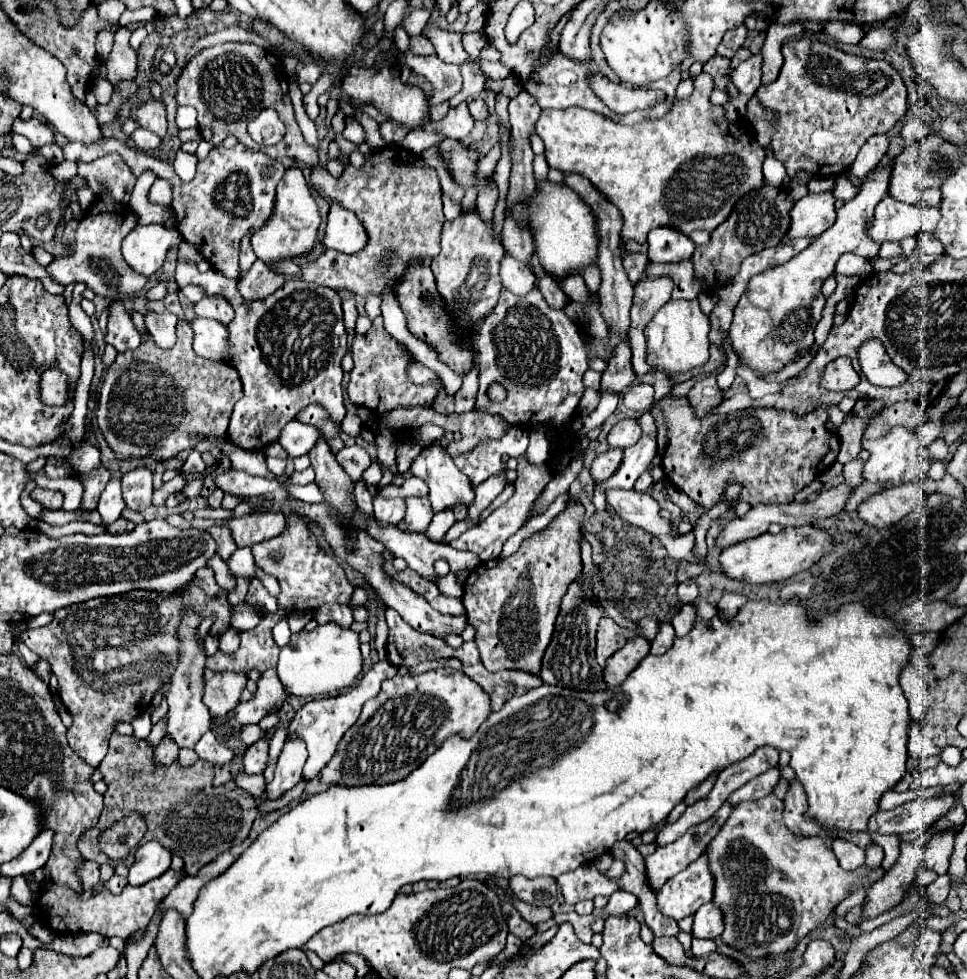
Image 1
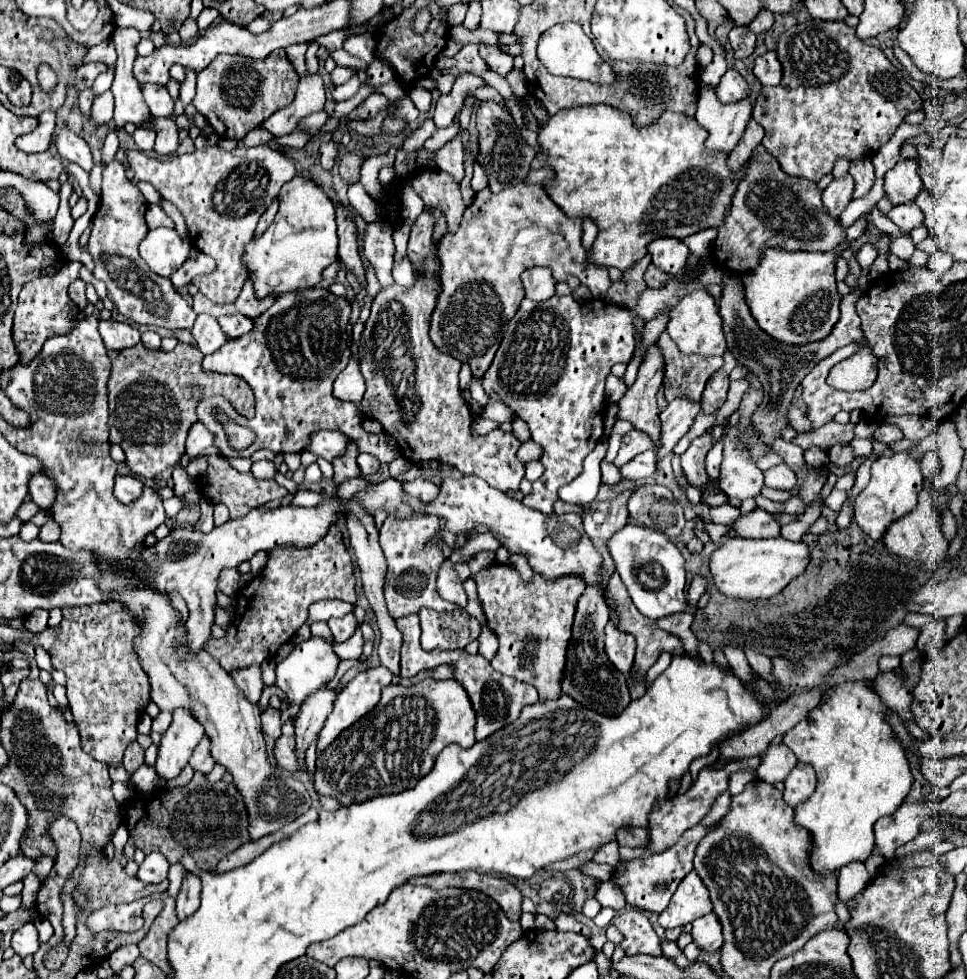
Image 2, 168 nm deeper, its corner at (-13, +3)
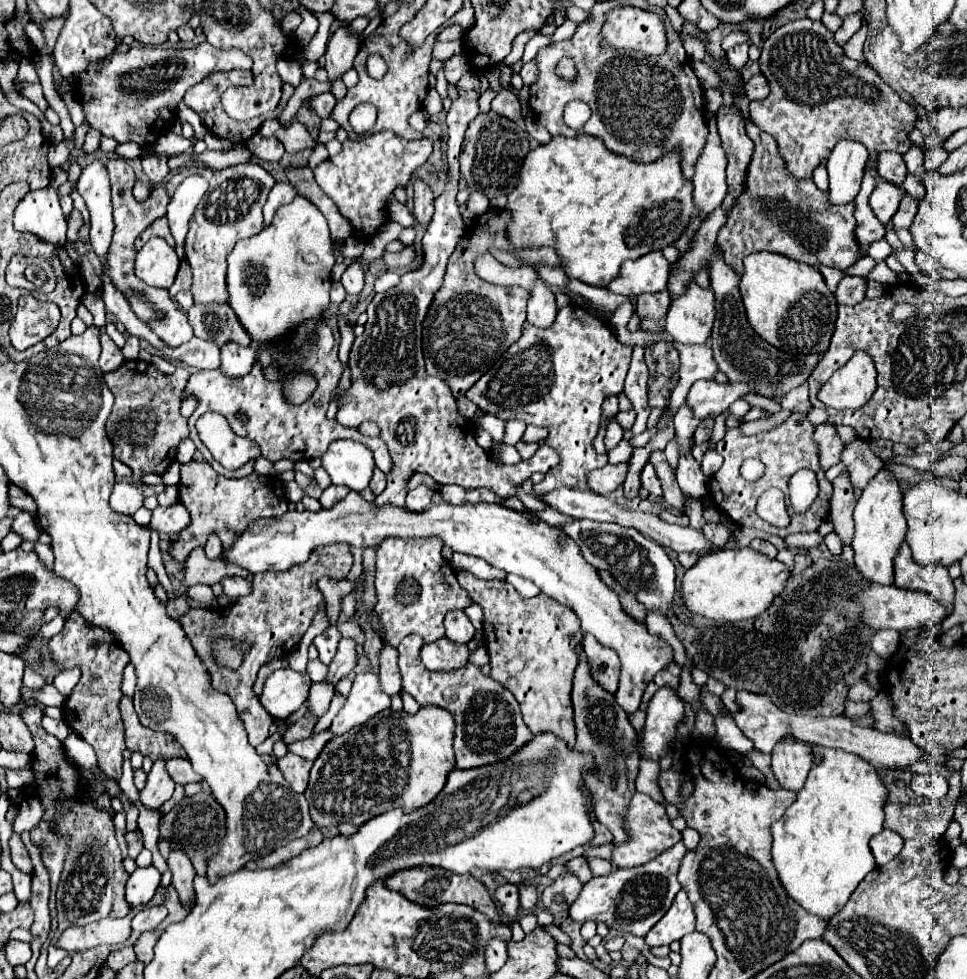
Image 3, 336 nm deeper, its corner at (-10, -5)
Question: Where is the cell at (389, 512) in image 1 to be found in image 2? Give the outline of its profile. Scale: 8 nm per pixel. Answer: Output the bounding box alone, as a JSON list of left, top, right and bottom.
[381,517,457,619]

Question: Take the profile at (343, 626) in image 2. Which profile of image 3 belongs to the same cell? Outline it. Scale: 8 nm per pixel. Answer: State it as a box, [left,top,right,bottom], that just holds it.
[314,625,342,665]

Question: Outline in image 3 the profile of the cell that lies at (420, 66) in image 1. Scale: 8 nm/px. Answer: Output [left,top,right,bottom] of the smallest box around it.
[314,131,432,239]

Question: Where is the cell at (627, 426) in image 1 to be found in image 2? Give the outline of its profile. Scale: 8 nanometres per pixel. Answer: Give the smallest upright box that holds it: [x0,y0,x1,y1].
[615,429,655,467]

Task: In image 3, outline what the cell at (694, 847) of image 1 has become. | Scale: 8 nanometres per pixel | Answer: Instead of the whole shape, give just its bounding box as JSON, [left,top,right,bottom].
[568,843,686,937]

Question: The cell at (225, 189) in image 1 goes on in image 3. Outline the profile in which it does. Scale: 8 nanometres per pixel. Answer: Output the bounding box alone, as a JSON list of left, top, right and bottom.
[166,163,274,303]

